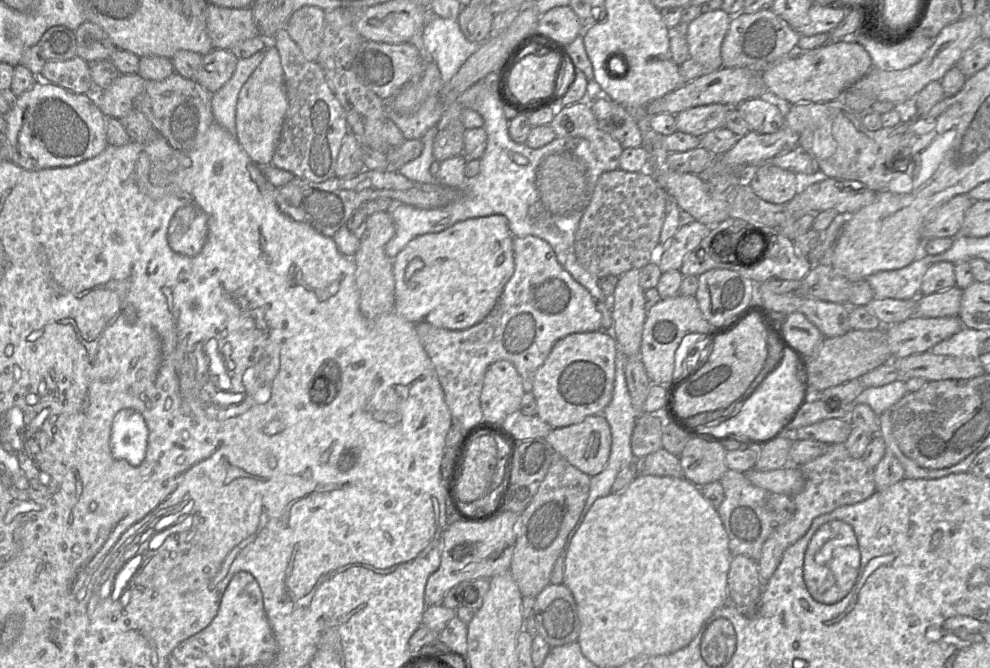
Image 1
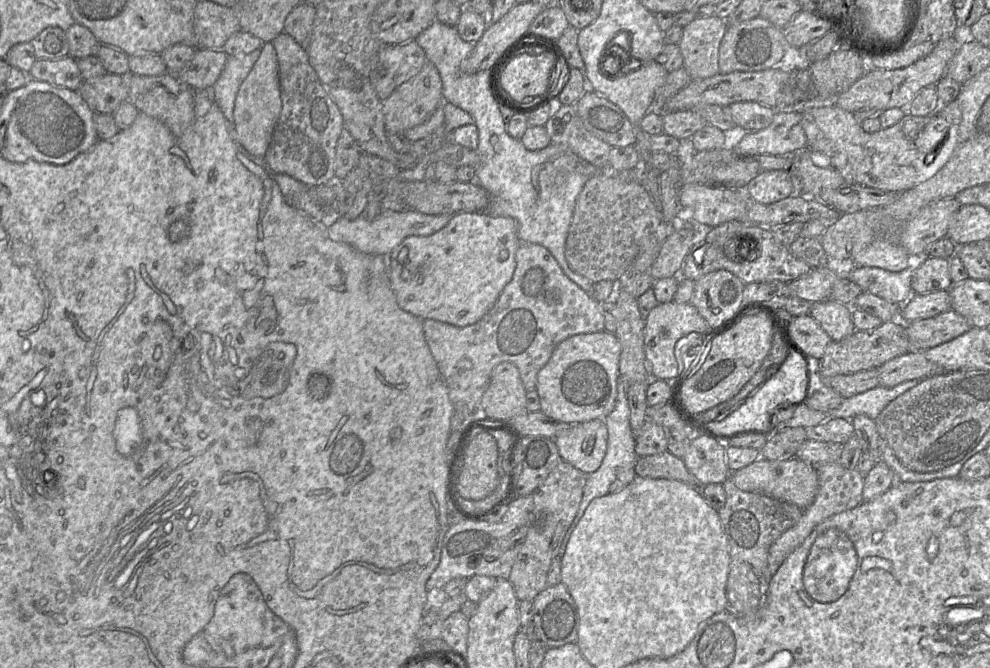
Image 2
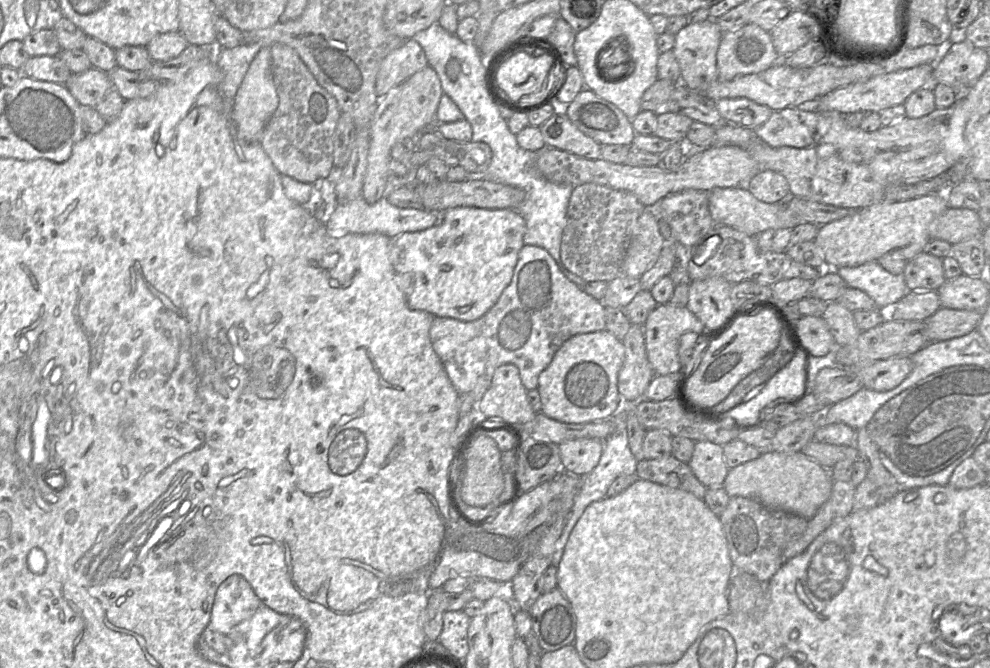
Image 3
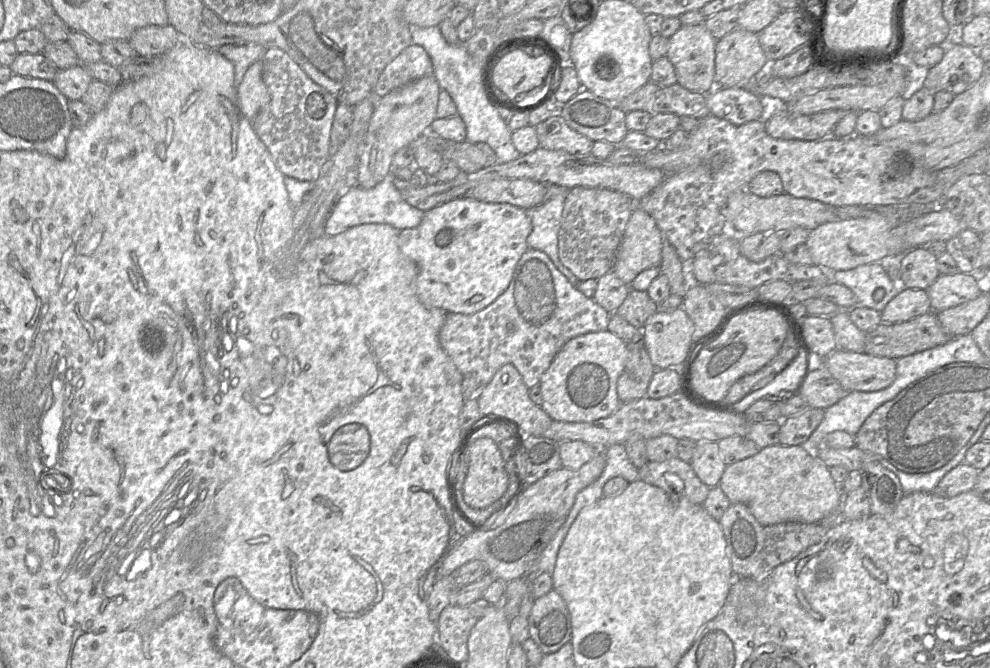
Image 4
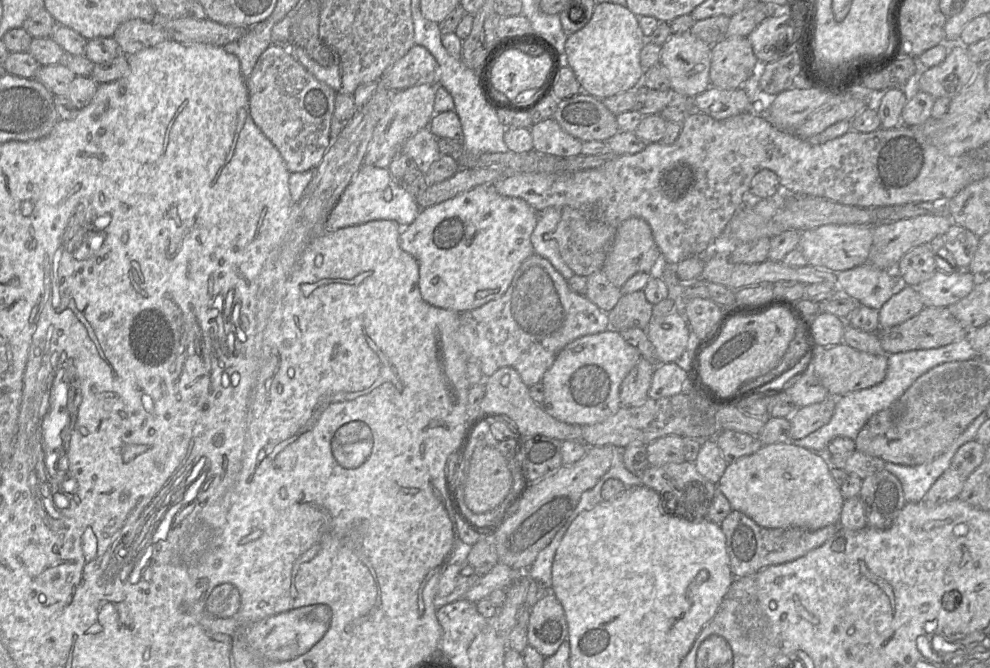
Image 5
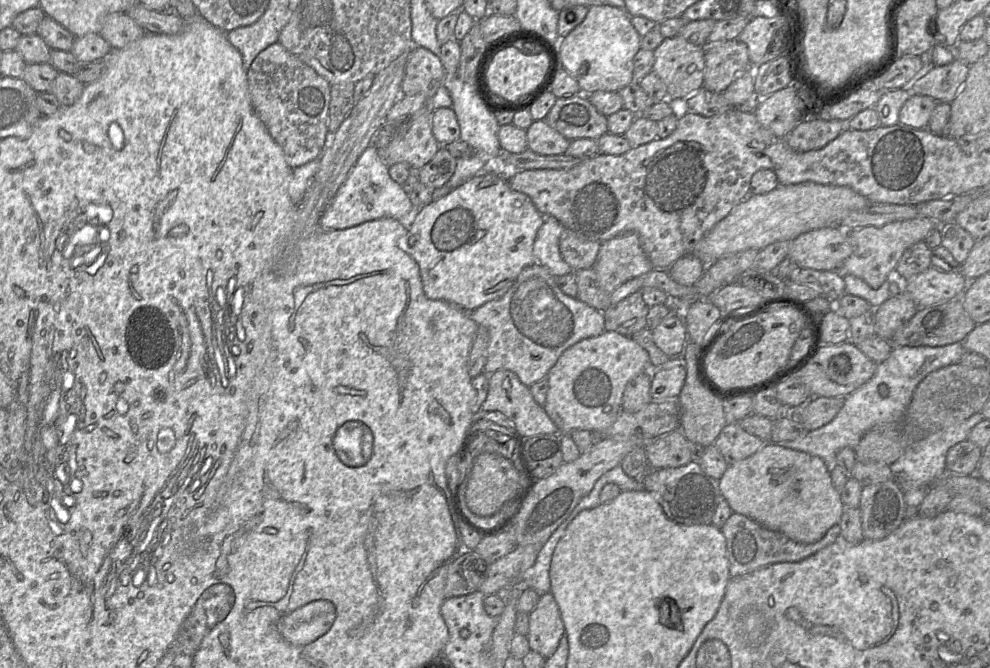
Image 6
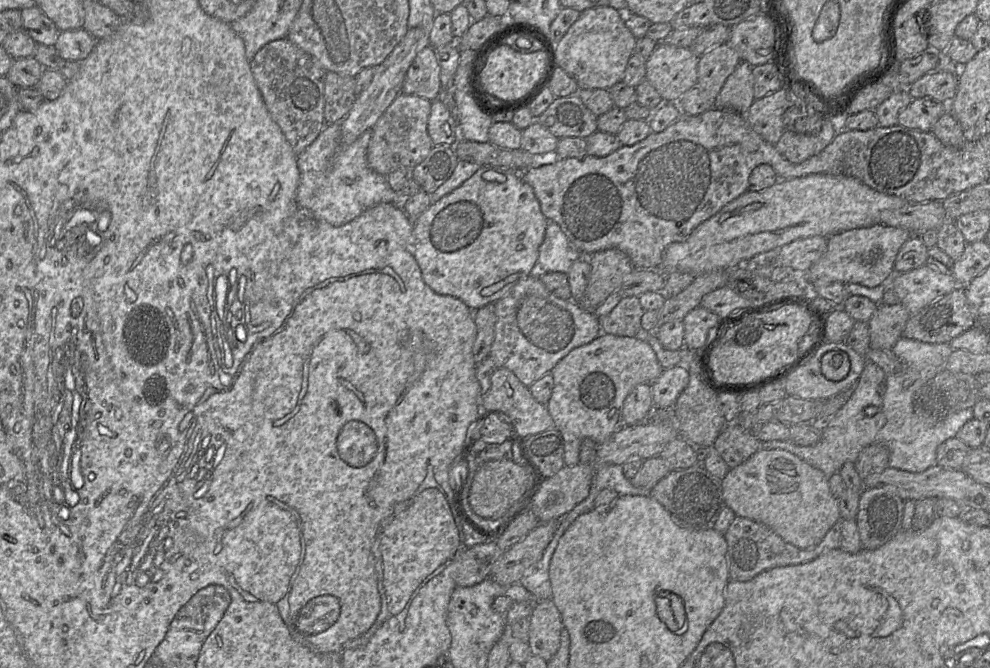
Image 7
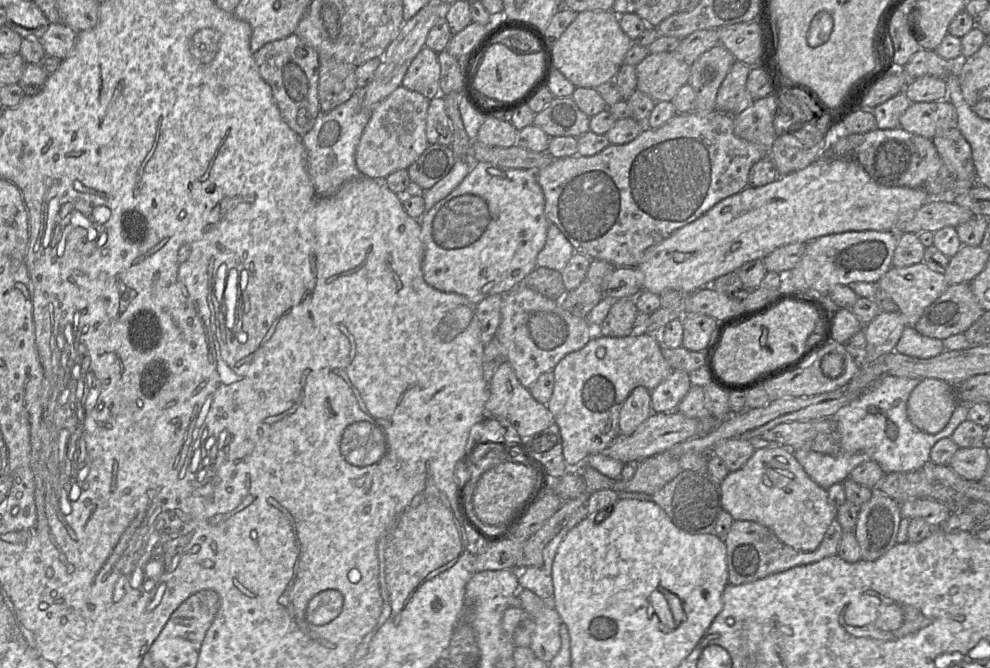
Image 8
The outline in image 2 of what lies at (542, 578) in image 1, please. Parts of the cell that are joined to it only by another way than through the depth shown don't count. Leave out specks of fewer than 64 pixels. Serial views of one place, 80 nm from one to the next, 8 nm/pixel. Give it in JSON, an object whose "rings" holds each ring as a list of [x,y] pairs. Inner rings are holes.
{"rings":[[[562,460],[531,494],[534,502],[531,522],[508,578],[519,601],[533,601],[541,591],[549,586],[548,571],[553,559],[559,553],[567,530],[576,517],[586,480],[585,473]]]}

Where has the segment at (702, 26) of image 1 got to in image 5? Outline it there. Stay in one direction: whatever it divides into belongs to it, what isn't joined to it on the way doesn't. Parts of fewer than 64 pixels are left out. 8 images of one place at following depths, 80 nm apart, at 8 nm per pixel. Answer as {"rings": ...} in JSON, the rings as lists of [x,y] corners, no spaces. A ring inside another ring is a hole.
{"rings":[[[690,31],[673,34],[662,45],[659,63],[668,71],[671,89],[695,97],[710,87],[711,46]]]}

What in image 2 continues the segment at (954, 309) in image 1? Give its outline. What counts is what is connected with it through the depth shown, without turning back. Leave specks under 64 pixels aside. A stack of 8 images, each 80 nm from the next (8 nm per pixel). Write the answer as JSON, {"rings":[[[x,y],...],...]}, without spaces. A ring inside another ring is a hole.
{"rings":[[[949,290],[913,294],[900,308],[899,320],[903,323],[934,317],[951,309]]]}

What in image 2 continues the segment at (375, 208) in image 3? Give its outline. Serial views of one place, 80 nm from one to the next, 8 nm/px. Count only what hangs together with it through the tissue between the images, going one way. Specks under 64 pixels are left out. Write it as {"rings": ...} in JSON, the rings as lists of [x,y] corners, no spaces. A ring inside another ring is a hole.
{"rings":[[[383,209],[374,220],[369,221],[360,216],[355,220],[341,217],[327,232],[336,242],[350,245],[354,249],[366,254],[388,256],[405,238],[410,236],[429,236],[444,228],[455,214],[429,215],[413,209],[404,212]]]}

